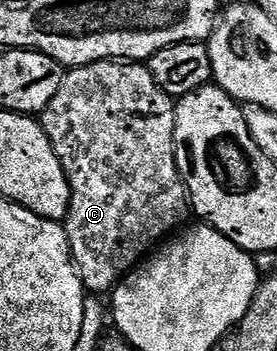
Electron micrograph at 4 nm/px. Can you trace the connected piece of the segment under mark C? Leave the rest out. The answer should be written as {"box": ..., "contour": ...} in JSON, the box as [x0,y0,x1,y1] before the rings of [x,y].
{"box":[40,59,191,293],"contour":[[[105,59],[99,63],[69,68],[63,74],[60,89],[56,89],[56,97],[52,97],[52,101],[48,101],[48,105],[40,113],[44,133],[56,153],[56,157],[60,157],[60,165],[70,182],[70,213],[64,220],[64,226],[70,242],[70,252],[74,256],[74,265],[78,268],[78,274],[82,276],[82,283],[86,286],[87,292],[103,293],[102,291],[106,290],[109,292],[119,280],[129,275],[139,263],[143,262],[167,236],[177,232],[183,226],[181,223],[185,221],[186,214],[188,216],[191,214],[190,196],[186,183],[182,180],[182,174],[178,172],[174,156],[175,106],[175,100],[168,93],[164,93],[164,89],[160,89],[160,85],[156,85],[156,77],[152,77],[149,66],[138,61]]]}

